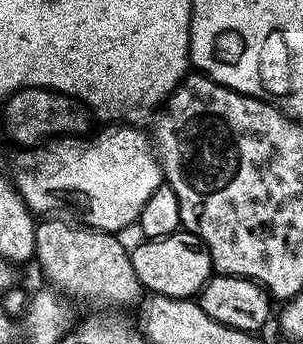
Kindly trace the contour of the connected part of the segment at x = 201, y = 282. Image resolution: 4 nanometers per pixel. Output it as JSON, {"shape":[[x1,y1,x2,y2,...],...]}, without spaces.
{"shape":[[178,232,169,235,167,238,143,240,141,242,139,247,134,247,131,250,131,259,133,260,133,272,137,272,137,280,142,284,144,291,161,298,198,299,213,277,211,254,207,251,206,246,200,243,199,238,186,232]]}

